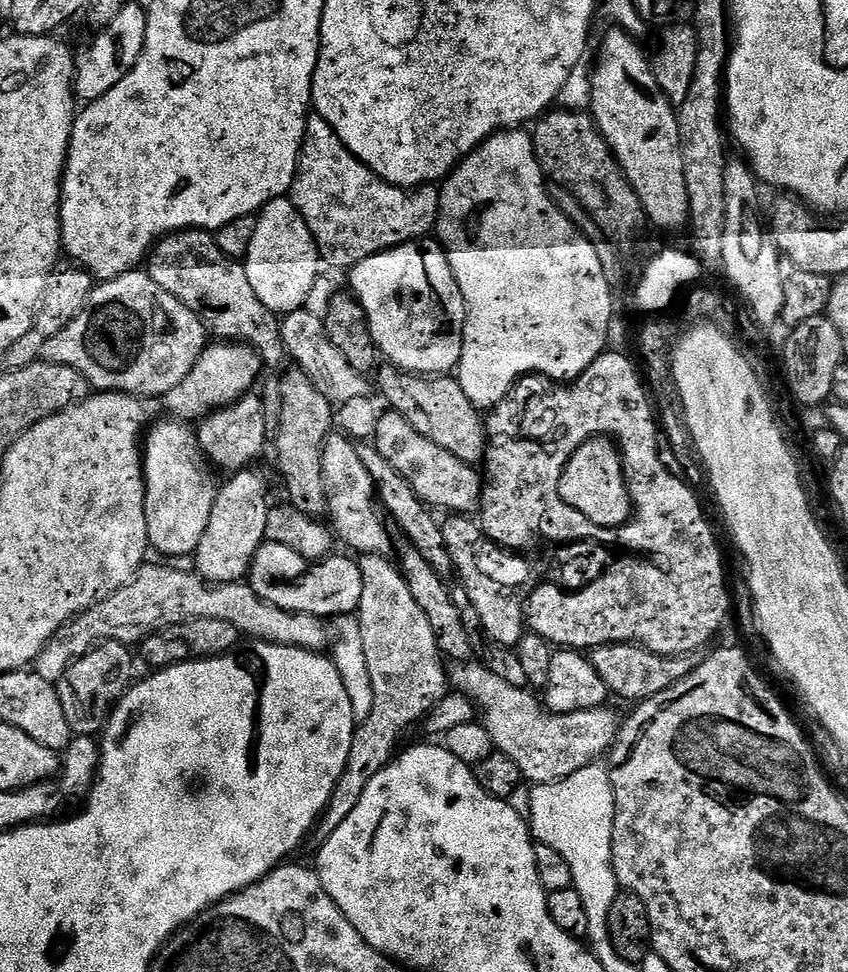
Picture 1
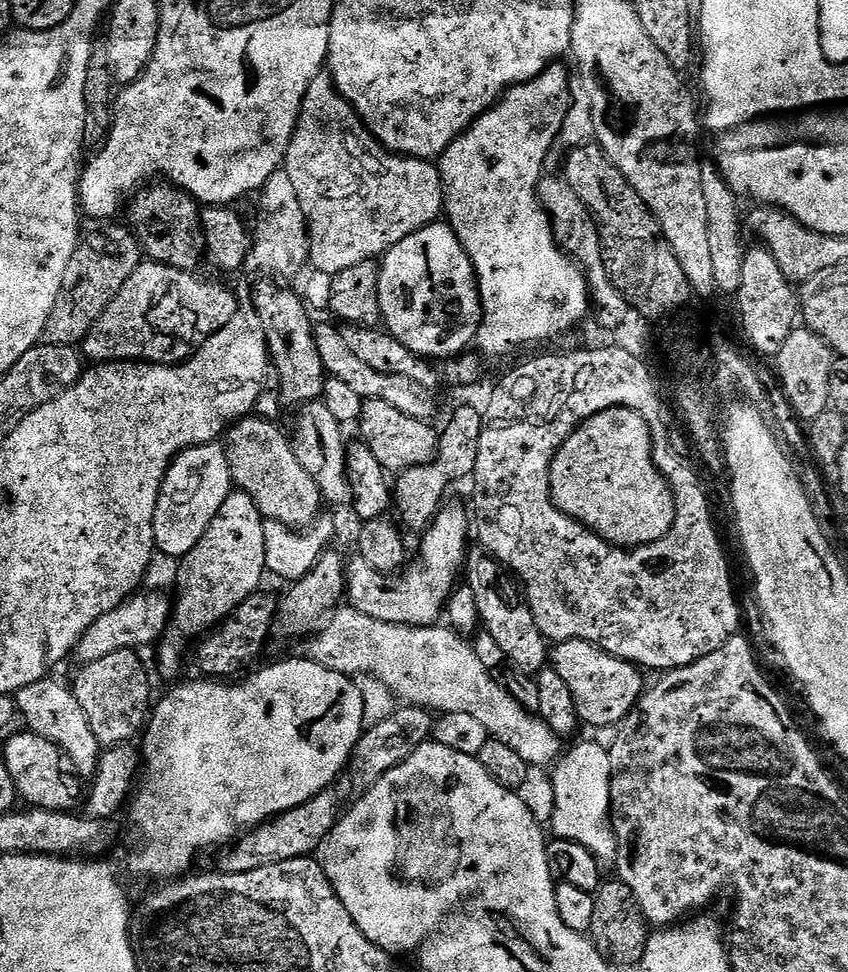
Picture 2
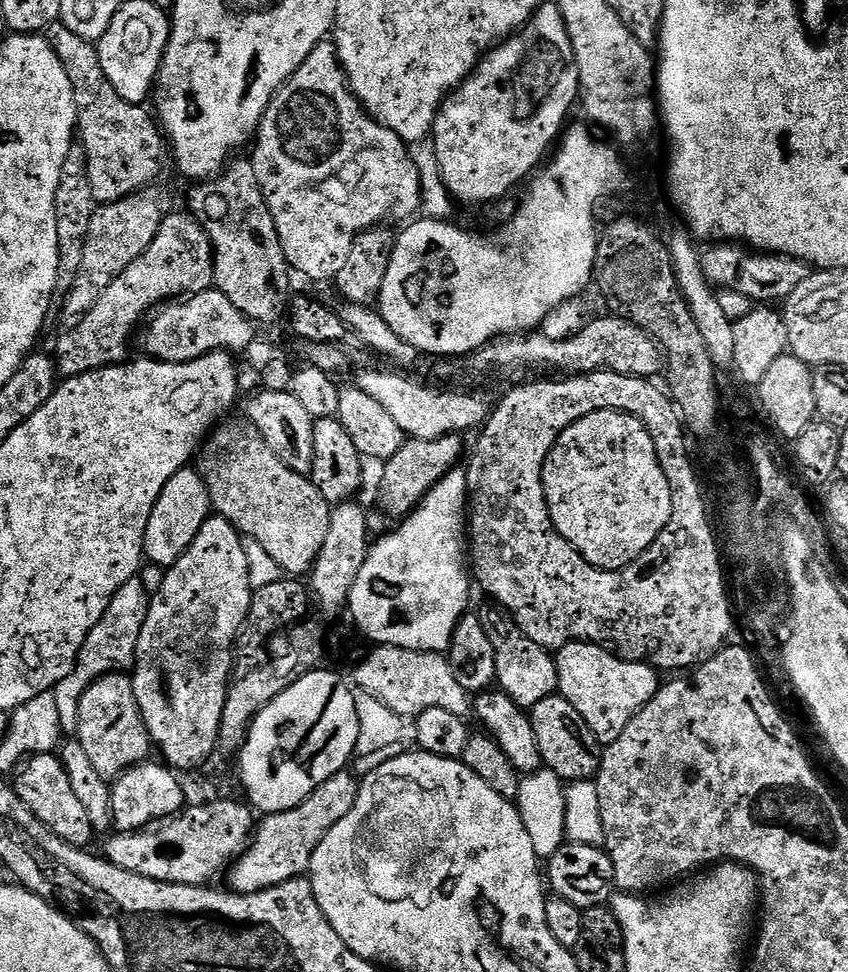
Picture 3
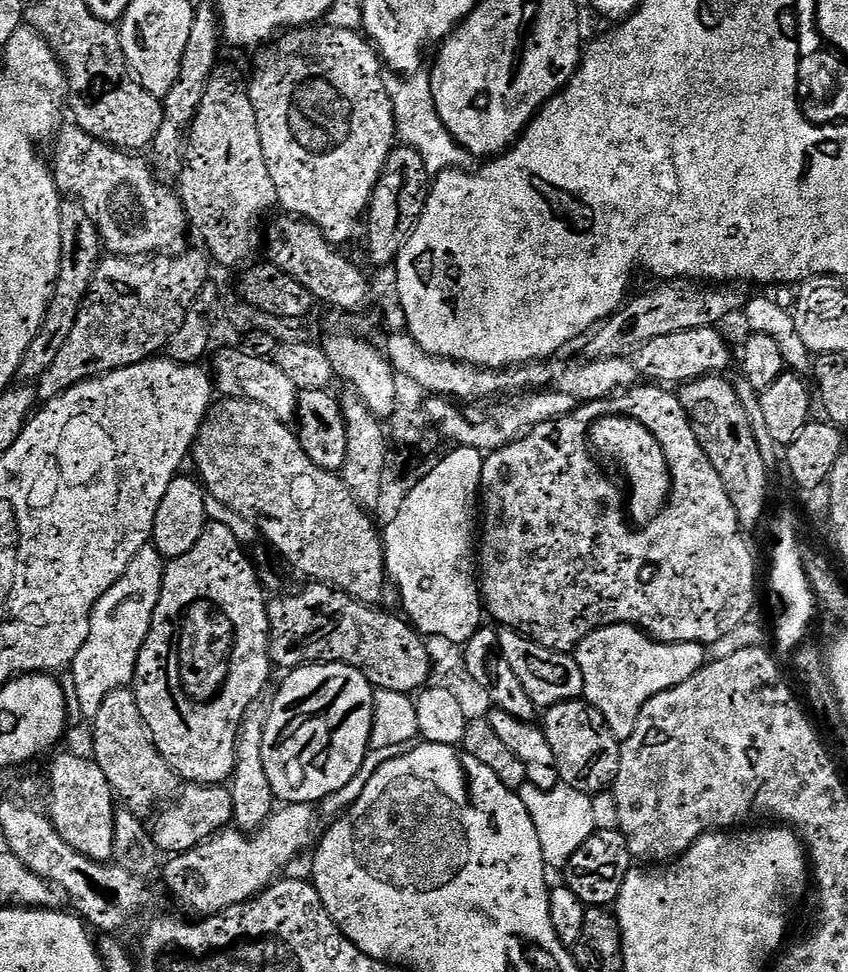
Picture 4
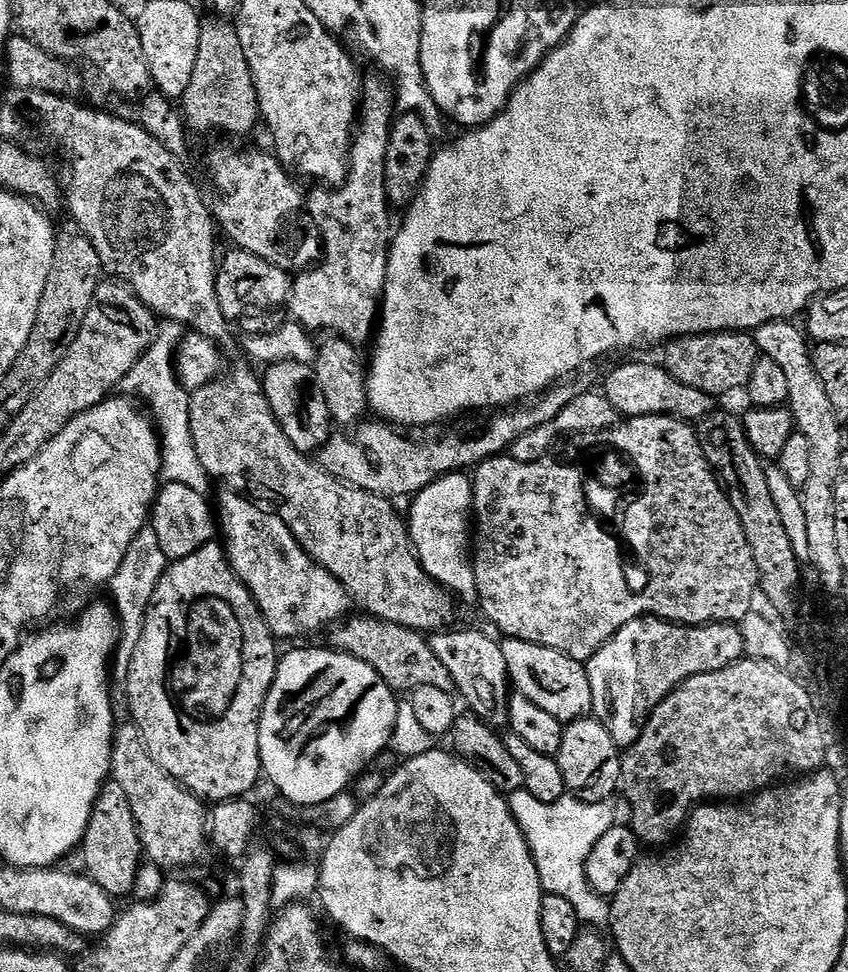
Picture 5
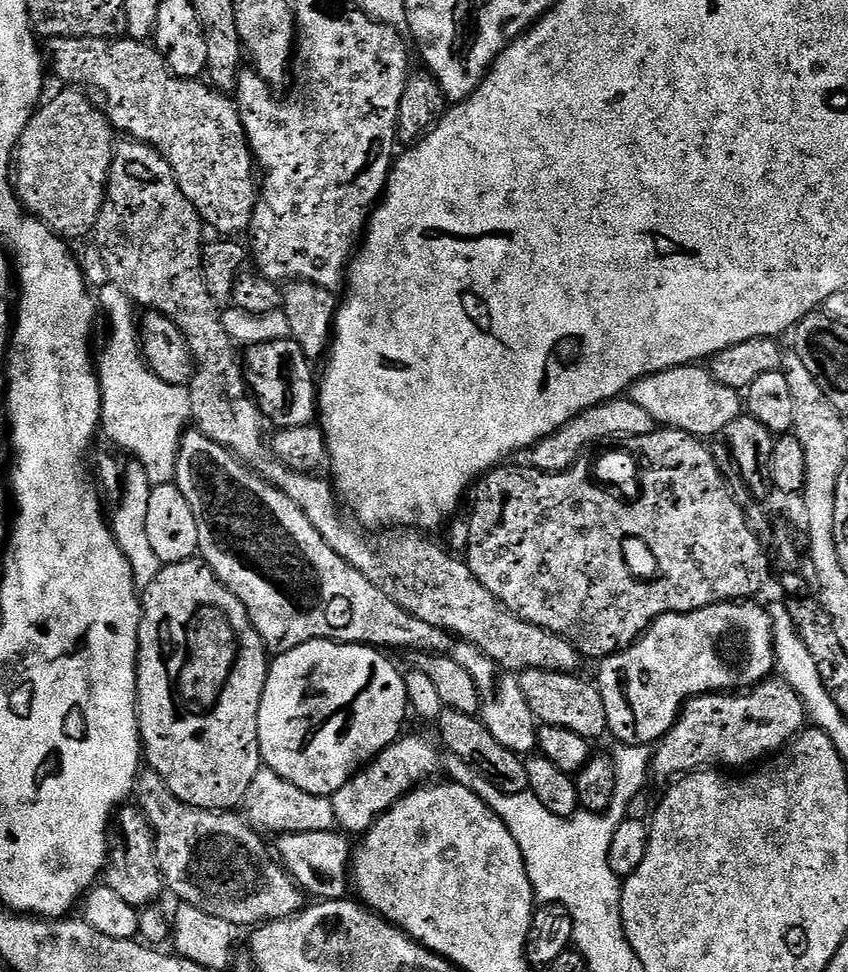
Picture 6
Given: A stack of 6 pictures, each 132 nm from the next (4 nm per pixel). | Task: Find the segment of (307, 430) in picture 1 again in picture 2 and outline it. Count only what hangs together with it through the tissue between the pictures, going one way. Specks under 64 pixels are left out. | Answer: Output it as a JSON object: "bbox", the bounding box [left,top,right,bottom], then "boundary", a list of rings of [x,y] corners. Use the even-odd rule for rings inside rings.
{"bbox":[251,282,326,406],"boundary":[[[260,282],[252,292],[251,311],[255,313],[264,331],[268,358],[274,380],[280,383],[280,396],[288,404],[303,406],[321,399],[326,383],[326,371],[323,360],[316,349],[314,320],[303,302],[288,286],[279,292],[272,282]]]}

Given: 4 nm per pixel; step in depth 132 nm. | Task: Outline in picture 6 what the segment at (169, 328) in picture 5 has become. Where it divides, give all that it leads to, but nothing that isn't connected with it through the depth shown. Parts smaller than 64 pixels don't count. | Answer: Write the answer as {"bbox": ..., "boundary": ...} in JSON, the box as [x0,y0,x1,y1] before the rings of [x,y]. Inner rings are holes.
{"bbox":[96,280,192,486],"boundary":[[[108,280],[104,284],[96,298],[101,313],[108,316],[112,332],[101,360],[99,357],[97,369],[101,393],[101,433],[103,437],[105,435],[120,447],[136,455],[133,457],[136,457],[146,470],[147,477],[150,478],[154,486],[173,483],[177,479],[175,477],[176,472],[179,473],[180,470],[181,440],[192,420],[192,399],[190,398],[189,387],[172,385],[160,379],[151,369],[143,351],[138,316],[136,320],[138,306],[118,283]]]}

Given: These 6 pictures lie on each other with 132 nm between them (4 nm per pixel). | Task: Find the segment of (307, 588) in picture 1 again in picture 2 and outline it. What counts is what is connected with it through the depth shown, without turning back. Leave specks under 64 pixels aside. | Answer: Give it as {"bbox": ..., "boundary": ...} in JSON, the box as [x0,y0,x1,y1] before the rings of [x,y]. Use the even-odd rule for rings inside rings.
{"bbox":[347,504,470,628],"boundary":[[[458,504],[445,505],[436,513],[436,517],[423,533],[418,560],[407,565],[403,573],[396,578],[401,577],[394,588],[382,587],[379,577],[366,578],[362,575],[363,569],[357,561],[347,563],[347,605],[354,611],[384,624],[414,628],[433,627],[439,621],[439,616],[441,619],[448,599],[455,589],[456,576],[466,554],[468,536],[470,540],[470,518],[467,509]]]}

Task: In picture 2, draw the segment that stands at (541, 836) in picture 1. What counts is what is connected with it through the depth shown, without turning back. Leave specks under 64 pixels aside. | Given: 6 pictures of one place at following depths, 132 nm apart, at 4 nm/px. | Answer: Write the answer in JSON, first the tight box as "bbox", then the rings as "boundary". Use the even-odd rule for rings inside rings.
{"bbox":[552,740,616,866],"boundary":[[[588,740],[563,753],[552,772],[552,832],[557,840],[569,840],[590,852],[601,866],[616,863],[616,839],[612,829],[612,767],[609,749]]]}

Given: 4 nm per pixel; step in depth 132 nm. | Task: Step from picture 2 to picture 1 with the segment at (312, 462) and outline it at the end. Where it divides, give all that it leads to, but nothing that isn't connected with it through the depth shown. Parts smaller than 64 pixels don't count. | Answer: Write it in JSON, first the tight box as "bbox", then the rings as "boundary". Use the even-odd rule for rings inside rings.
{"bbox":[322,434,394,557],"boundary":[[[343,434],[329,435],[324,443],[322,454],[322,482],[326,486],[328,499],[327,519],[332,519],[330,528],[348,548],[353,548],[357,555],[374,555],[387,557],[394,550],[394,540],[390,538],[387,528],[382,524],[376,501],[373,479],[370,478],[369,465],[364,464],[360,452],[349,437]]]}

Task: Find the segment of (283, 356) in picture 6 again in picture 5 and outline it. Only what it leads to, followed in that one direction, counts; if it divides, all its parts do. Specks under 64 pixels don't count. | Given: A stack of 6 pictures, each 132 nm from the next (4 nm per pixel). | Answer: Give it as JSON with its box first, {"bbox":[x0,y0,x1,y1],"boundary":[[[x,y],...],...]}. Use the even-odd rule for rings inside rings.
{"bbox":[262,362,334,453],"boundary":[[[278,362],[267,365],[262,372],[262,383],[272,412],[282,426],[286,438],[290,438],[290,442],[299,452],[319,453],[320,447],[334,431],[334,421],[313,365],[302,362]]]}

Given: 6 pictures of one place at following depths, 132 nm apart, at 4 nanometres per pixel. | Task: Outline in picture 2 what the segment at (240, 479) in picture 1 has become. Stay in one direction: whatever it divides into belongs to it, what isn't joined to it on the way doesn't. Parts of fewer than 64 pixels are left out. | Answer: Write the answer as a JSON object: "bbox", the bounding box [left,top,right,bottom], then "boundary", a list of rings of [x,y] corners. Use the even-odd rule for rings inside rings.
{"bbox":[158,491,266,676],"boundary":[[[233,491],[232,495],[226,498],[226,502],[222,502],[222,510],[218,510],[218,514],[214,514],[214,522],[210,522],[206,534],[202,534],[198,546],[194,546],[194,550],[190,550],[190,554],[179,561],[180,573],[176,576],[176,604],[174,600],[174,607],[170,612],[170,627],[165,631],[158,644],[162,675],[176,676],[179,674],[180,659],[184,656],[184,640],[190,639],[191,636],[200,638],[211,633],[217,625],[227,620],[236,608],[242,606],[252,595],[261,591],[260,583],[263,582],[264,576],[266,577],[264,564],[266,556],[265,523],[264,517],[253,506],[251,500],[242,492]]]}

